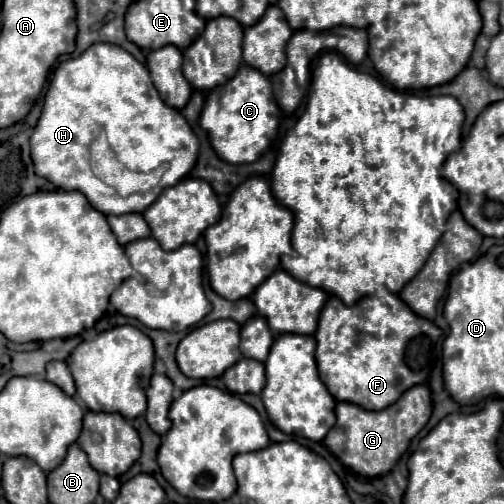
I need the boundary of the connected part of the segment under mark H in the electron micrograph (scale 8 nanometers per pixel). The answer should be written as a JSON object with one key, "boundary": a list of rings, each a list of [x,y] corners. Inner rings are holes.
{"boundary":[[[97,42],[77,58],[69,58],[55,68],[53,80],[45,94],[41,118],[31,136],[31,158],[37,176],[47,178],[61,190],[83,192],[89,204],[93,204],[93,208],[103,214],[143,212],[161,194],[163,186],[167,188],[169,184],[177,184],[189,174],[199,158],[199,138],[181,116],[181,112],[177,108],[169,108],[159,98],[159,92],[153,88],[147,68],[139,60],[135,60],[121,46]],[[111,122],[117,128],[129,132],[161,136],[165,144],[173,148],[173,158],[161,164],[165,166],[165,172],[161,174],[161,180],[153,190],[145,194],[119,196],[115,188],[93,174],[91,144],[99,136],[107,138],[105,126],[109,126]]]}

